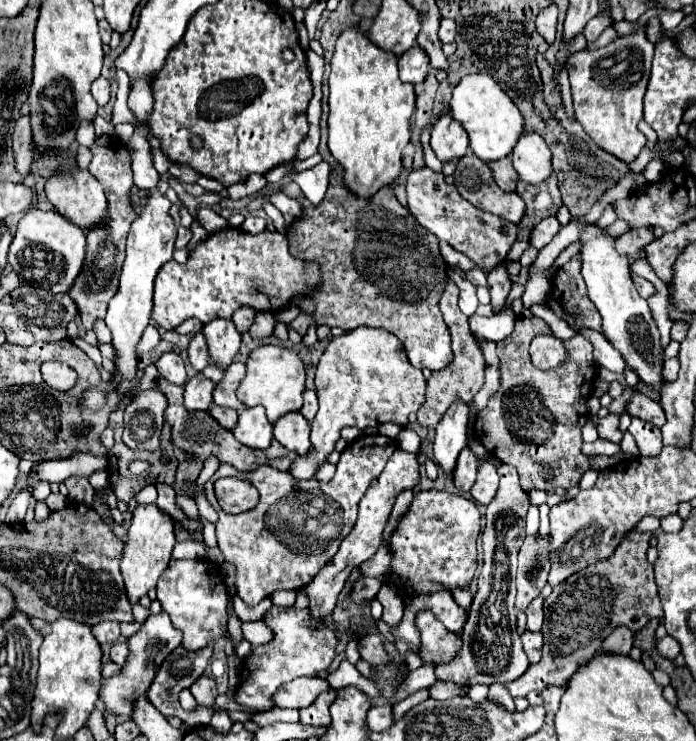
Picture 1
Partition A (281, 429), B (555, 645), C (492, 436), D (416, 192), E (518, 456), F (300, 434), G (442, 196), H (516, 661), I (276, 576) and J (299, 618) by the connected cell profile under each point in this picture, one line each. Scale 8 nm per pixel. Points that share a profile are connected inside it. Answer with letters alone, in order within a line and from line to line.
A F
B
C E
D G
H
I
J

